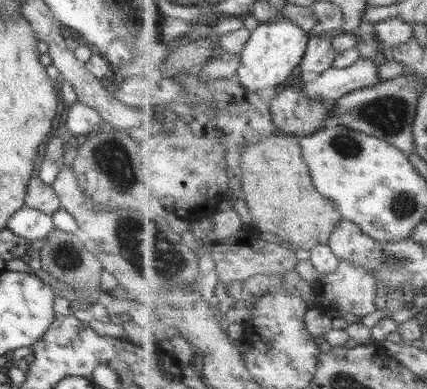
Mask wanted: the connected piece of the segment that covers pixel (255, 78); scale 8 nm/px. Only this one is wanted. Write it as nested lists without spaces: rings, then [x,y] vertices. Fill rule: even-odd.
[[[277,17],[265,24],[259,24],[251,31],[250,40],[240,55],[237,79],[248,91],[258,92],[266,88],[277,90],[291,81],[300,70],[311,38],[310,33],[288,18]]]

